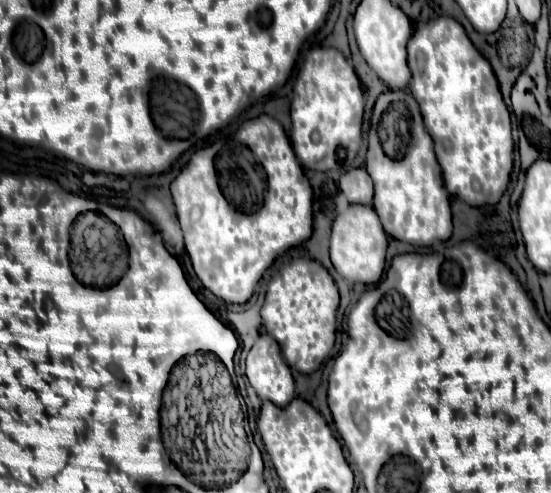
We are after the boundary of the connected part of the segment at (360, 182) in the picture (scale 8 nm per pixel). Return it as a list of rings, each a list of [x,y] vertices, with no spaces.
[[[364,168],[346,172],[340,180],[340,190],[344,192],[350,204],[372,204],[374,184]]]

